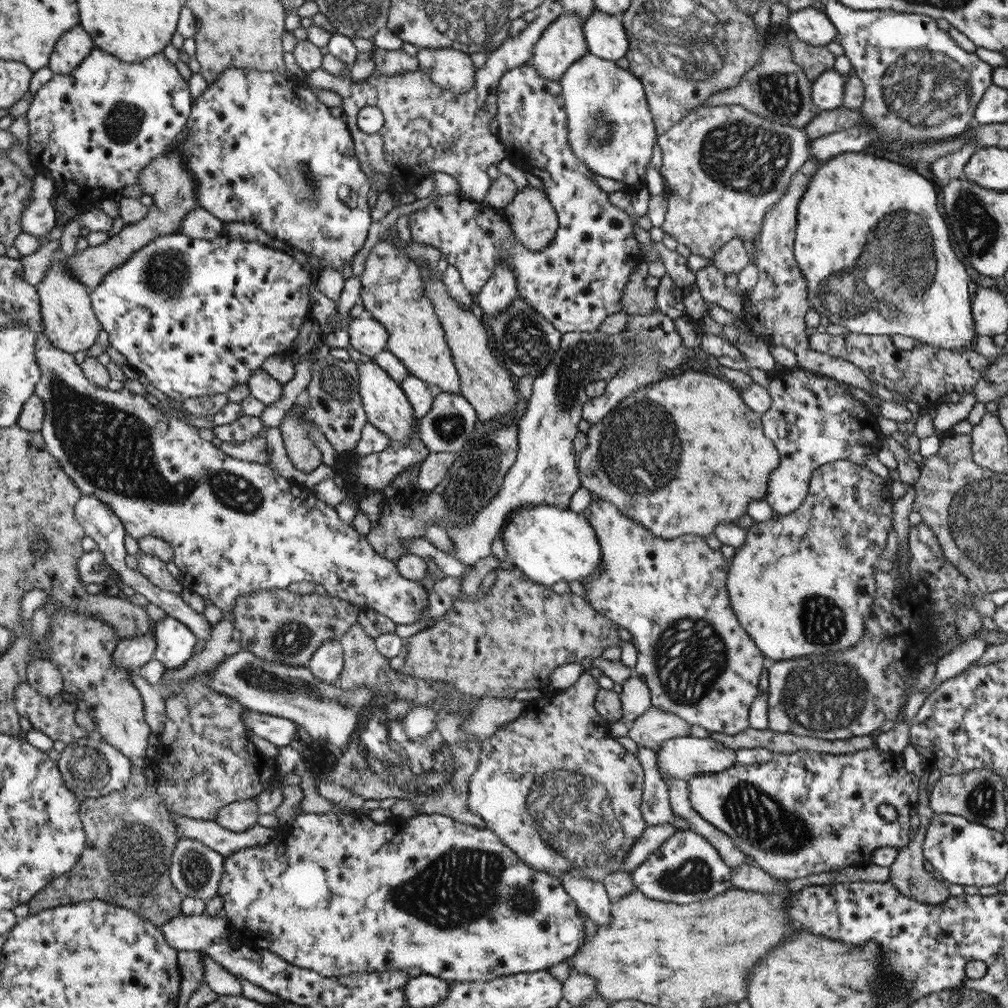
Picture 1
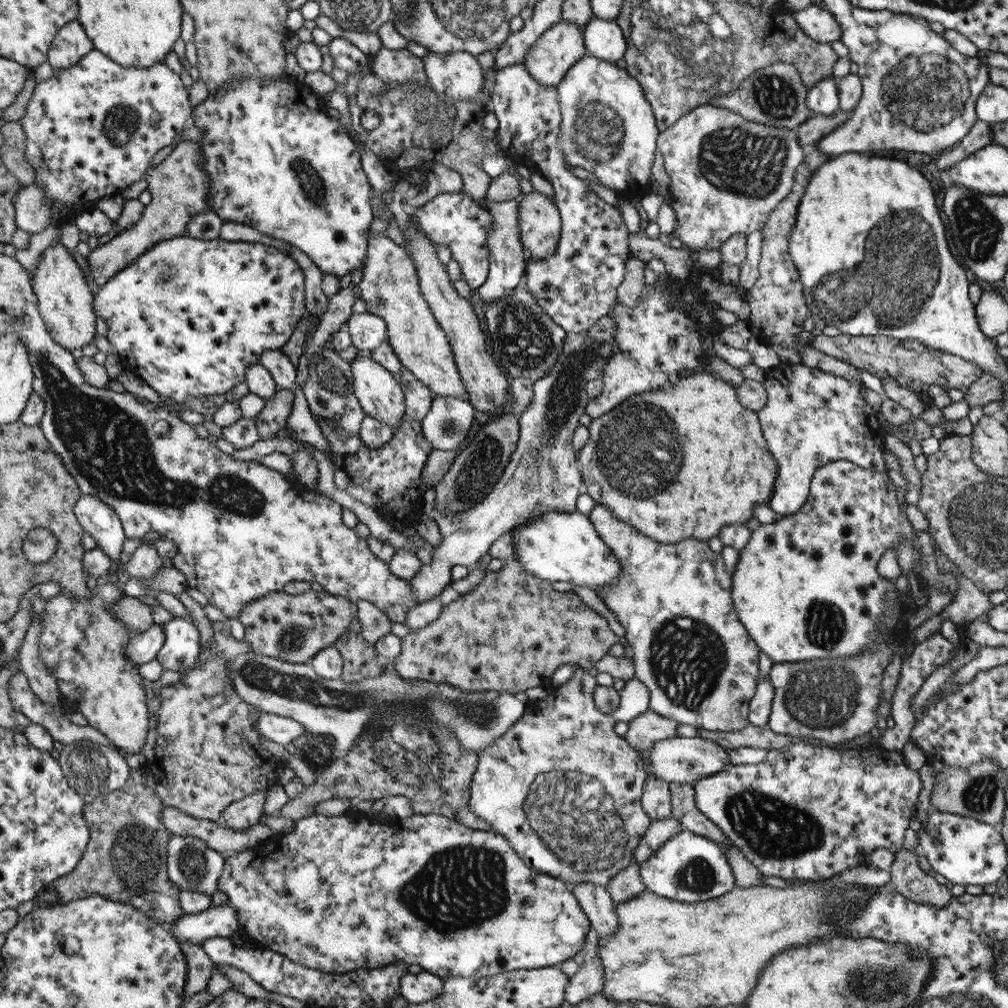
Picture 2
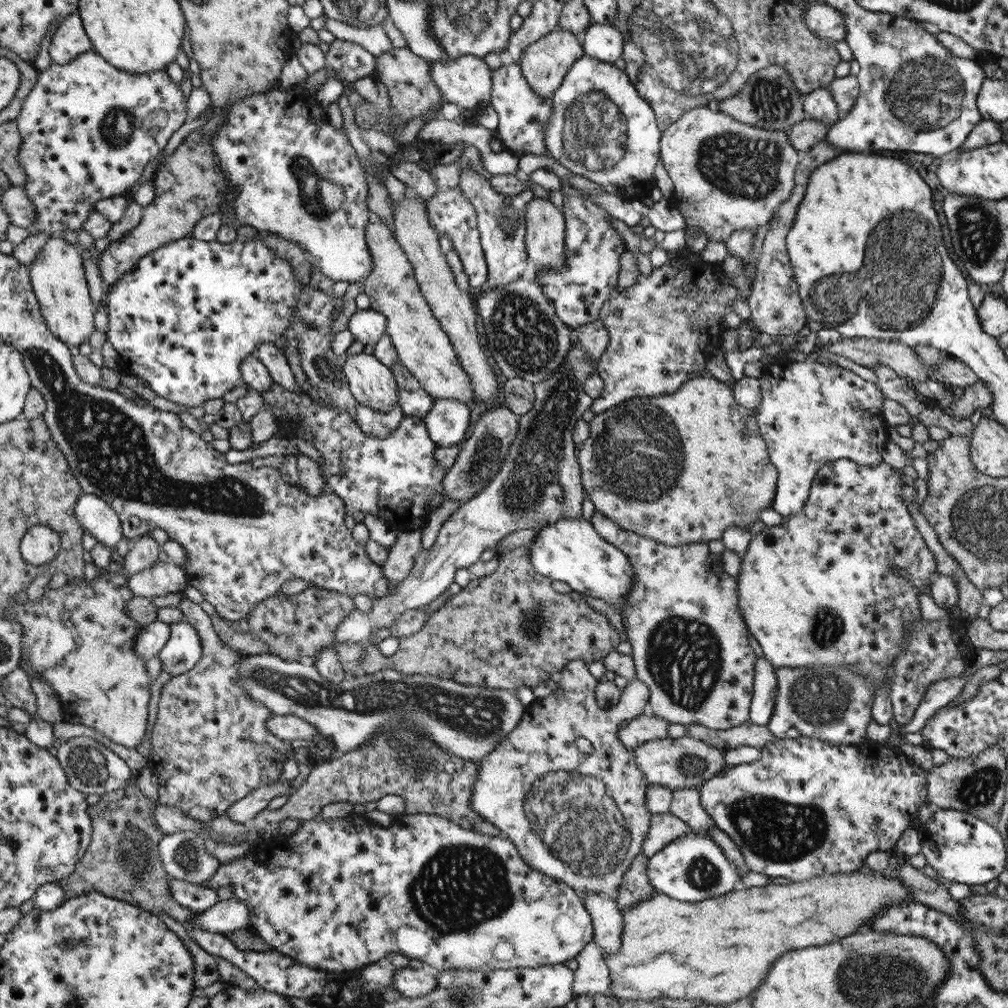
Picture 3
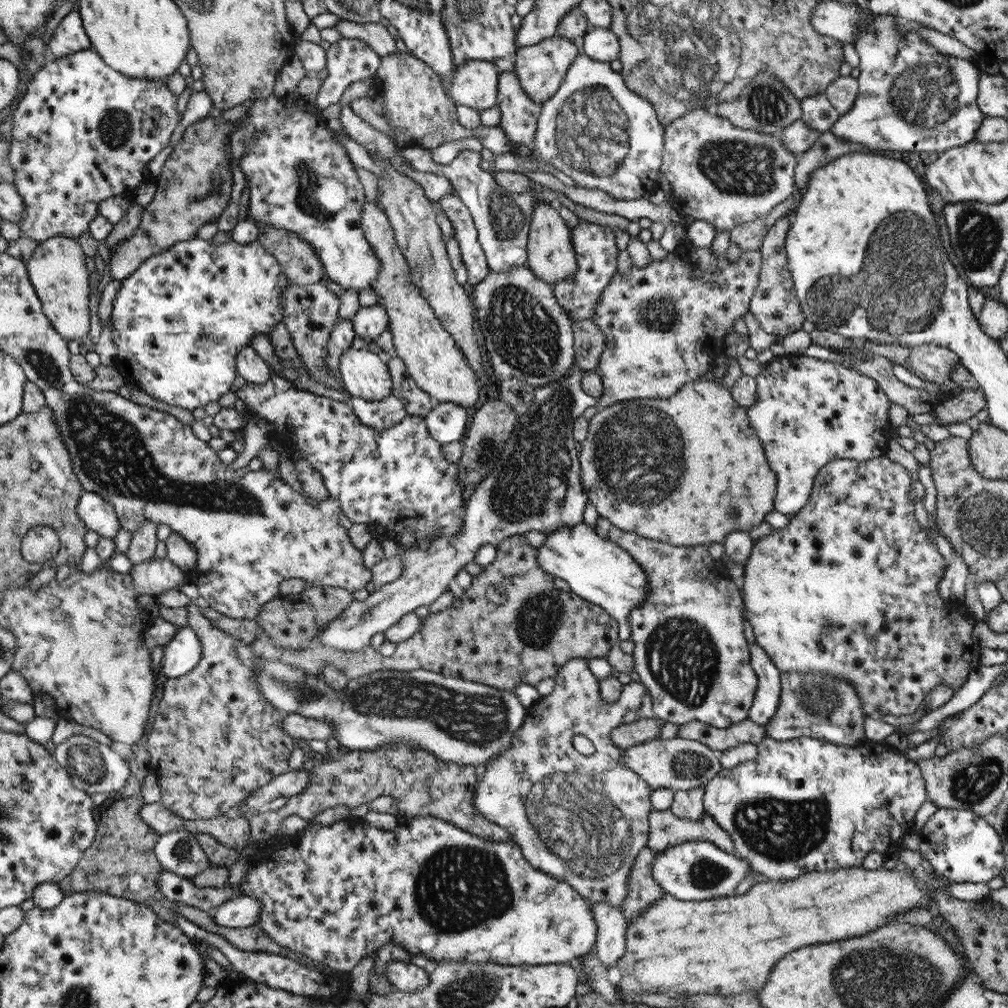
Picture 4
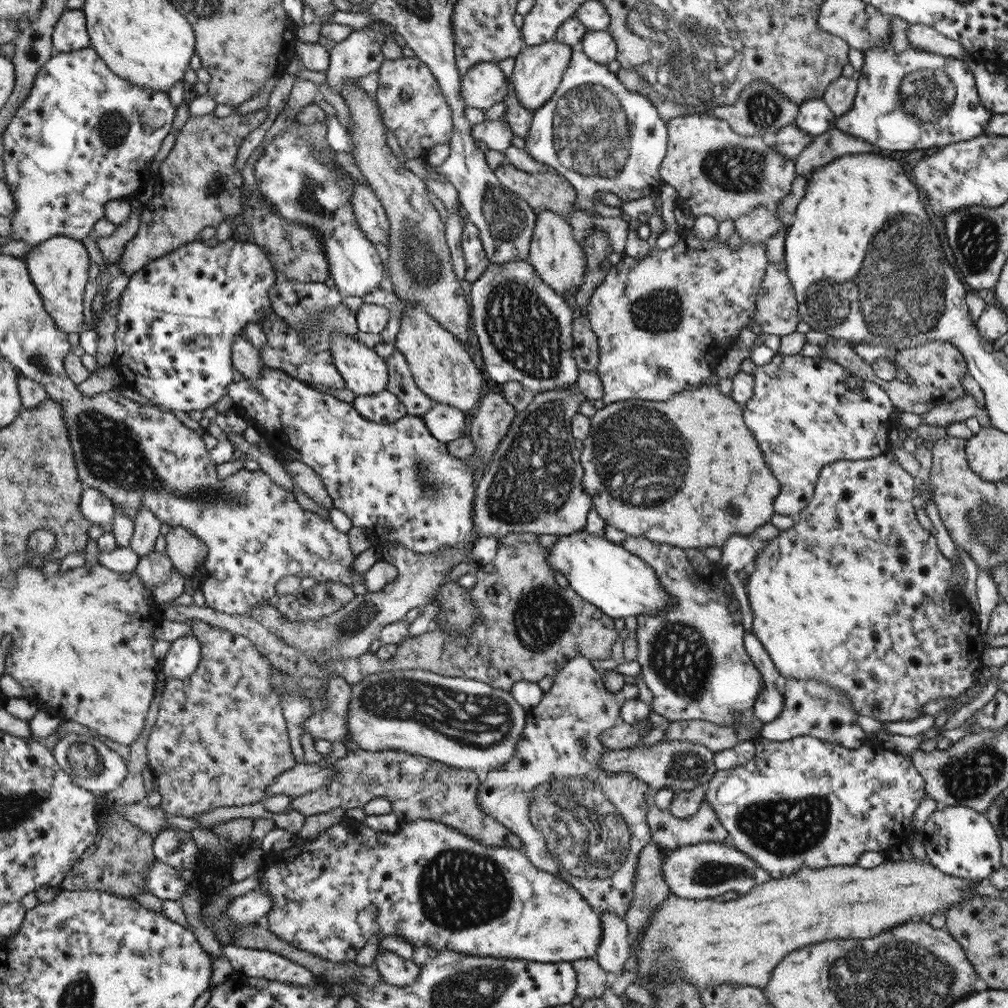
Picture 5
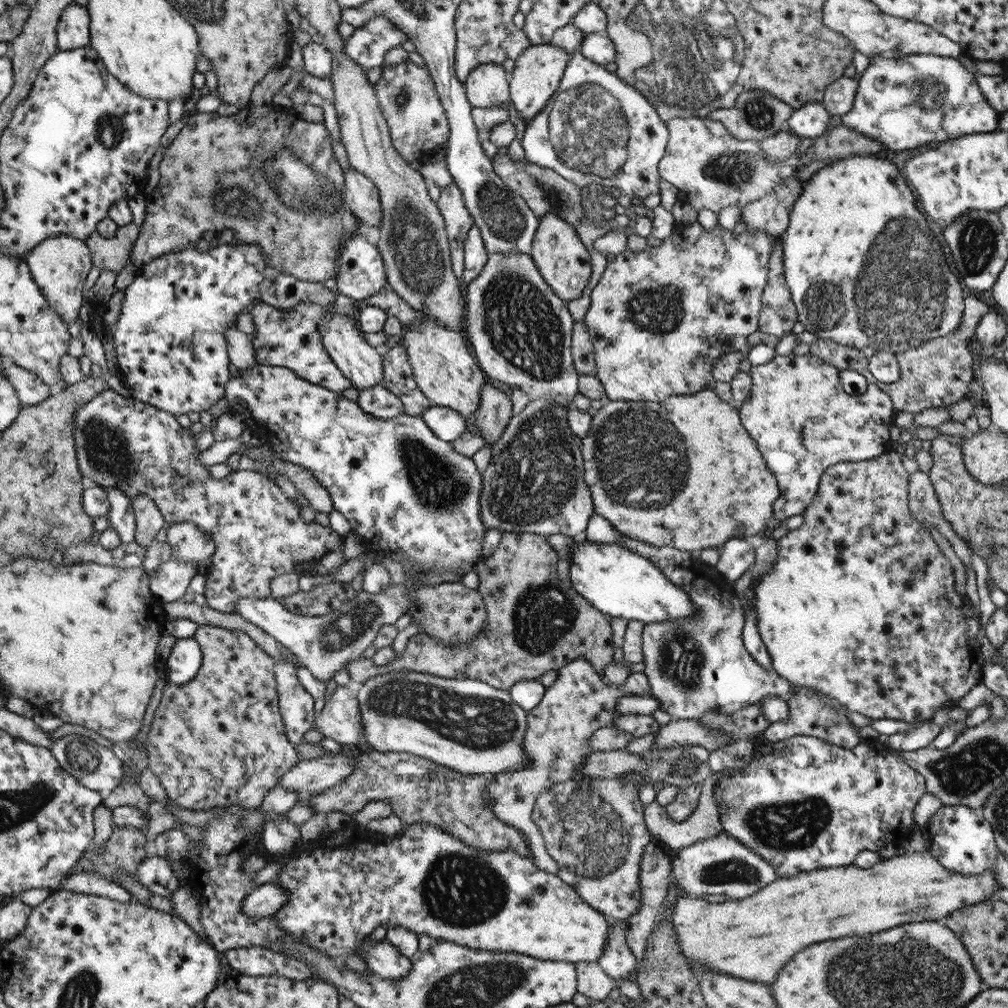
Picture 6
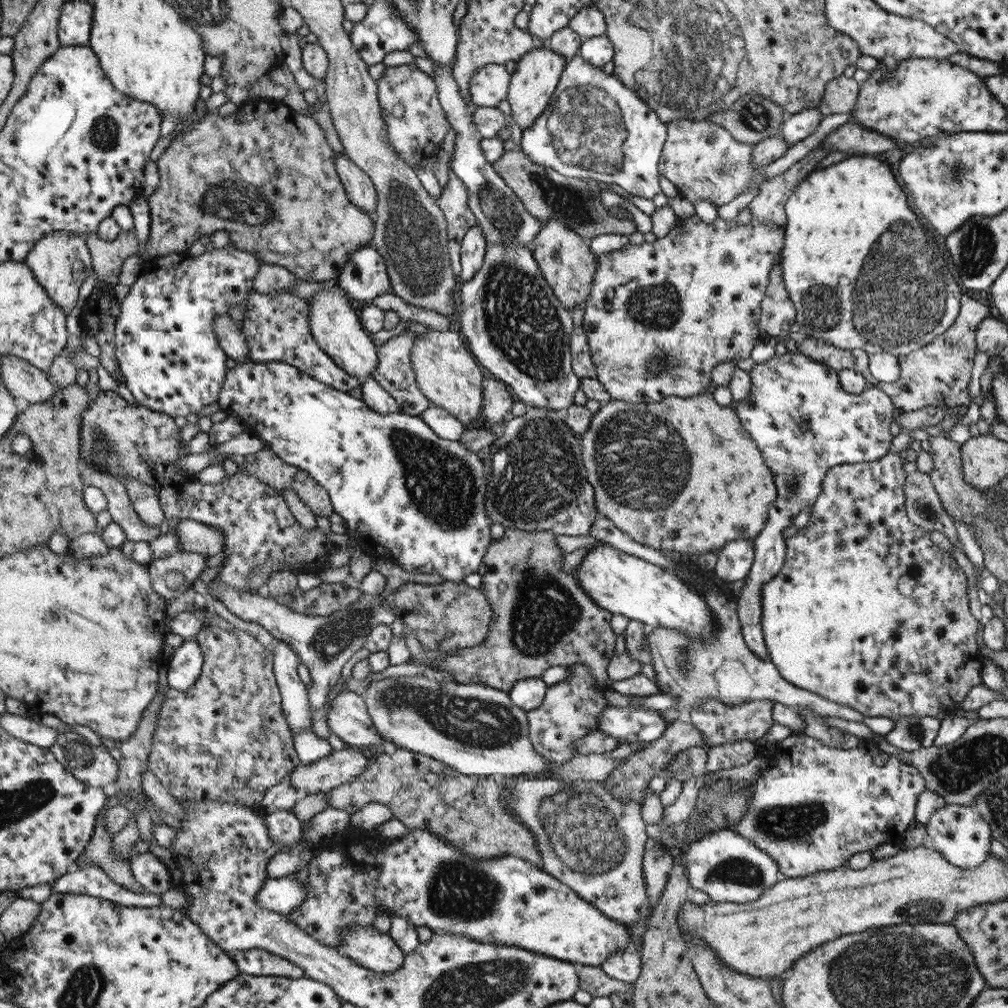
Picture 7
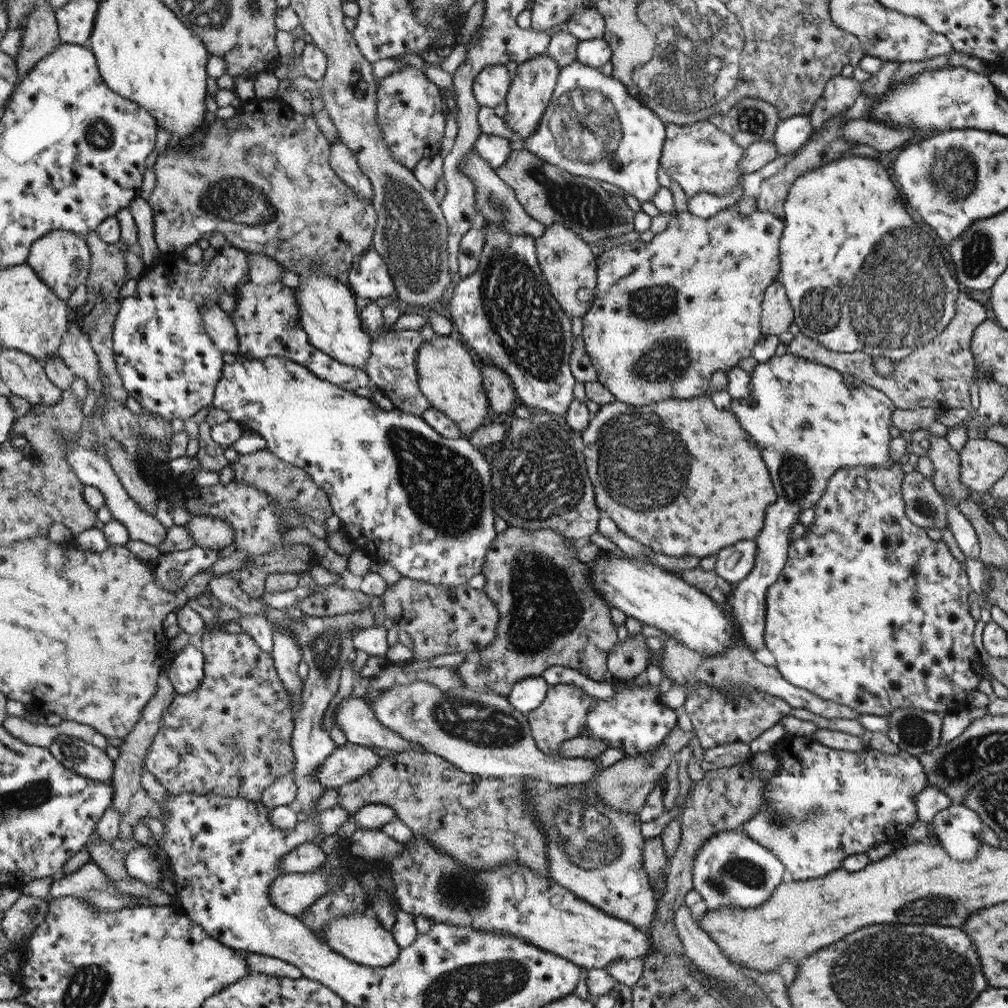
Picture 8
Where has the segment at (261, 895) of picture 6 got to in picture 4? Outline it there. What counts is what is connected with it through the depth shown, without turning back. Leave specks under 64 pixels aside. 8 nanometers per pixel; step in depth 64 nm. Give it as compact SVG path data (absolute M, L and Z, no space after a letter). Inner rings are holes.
M239 895L215 907L214 922L226 928L246 928L257 924L261 913L261 902L254 897Z

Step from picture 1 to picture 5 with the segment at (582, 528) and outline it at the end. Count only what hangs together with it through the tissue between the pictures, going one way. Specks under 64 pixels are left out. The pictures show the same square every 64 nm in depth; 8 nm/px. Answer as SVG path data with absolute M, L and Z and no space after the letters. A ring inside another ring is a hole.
M585 528L569 535L559 535L549 549L547 559L556 572L564 574L569 587L578 596L612 619L662 614L670 607L674 608L675 598L665 592L649 564L605 538L592 536Z

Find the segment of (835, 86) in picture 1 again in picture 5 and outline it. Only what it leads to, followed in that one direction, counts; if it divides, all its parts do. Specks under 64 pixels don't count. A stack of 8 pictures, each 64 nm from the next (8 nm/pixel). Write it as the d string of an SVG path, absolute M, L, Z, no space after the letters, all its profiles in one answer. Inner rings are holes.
M823 98L808 99L799 104L797 117L792 122L813 138L832 129L837 116Z

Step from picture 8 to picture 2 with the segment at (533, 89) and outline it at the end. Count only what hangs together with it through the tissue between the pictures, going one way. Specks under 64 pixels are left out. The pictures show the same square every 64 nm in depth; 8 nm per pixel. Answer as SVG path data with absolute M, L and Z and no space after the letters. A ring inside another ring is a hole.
M560 20L545 30L544 34L530 48L524 60L524 66L533 79L542 83L543 87L557 88L568 69L585 54L583 27Z

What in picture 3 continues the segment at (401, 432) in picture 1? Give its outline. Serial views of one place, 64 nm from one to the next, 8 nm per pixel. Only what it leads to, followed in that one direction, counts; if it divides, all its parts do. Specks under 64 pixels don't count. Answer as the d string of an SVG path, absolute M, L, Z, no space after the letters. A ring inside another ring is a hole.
M374 354L347 356L341 367L357 403L384 414L394 409L398 387L390 368L382 365Z

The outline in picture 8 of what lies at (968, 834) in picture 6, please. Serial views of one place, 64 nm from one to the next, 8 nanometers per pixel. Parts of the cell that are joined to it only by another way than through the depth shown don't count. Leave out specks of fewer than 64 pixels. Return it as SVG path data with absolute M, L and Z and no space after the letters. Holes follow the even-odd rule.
M954 803L934 816L931 838L938 841L950 858L956 861L972 861L982 847L980 816L964 804Z

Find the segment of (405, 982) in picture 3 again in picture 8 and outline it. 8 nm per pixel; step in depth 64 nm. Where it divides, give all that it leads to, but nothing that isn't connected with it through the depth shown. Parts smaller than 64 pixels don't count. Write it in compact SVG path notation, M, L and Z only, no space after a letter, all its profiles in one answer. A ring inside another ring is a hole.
M368 909L359 914L337 916L327 926L323 926L323 932L318 934L318 938L341 956L366 967L388 967L398 959L398 953L400 953L400 948L391 931L386 930Z

